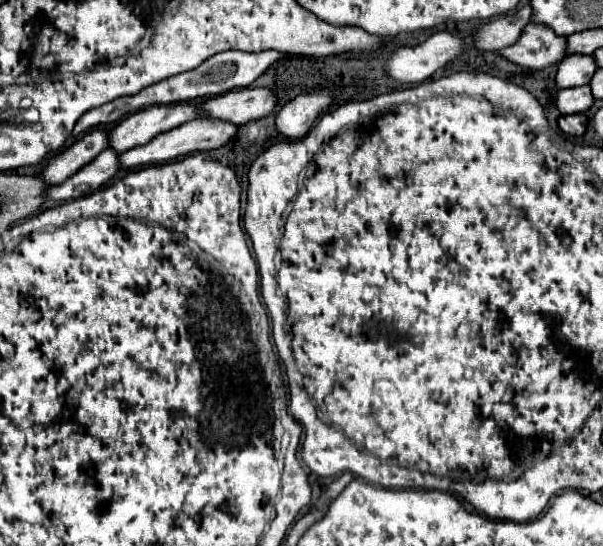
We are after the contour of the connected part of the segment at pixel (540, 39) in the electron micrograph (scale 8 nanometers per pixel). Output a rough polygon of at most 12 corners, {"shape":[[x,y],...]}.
{"shape":[[528,24],[498,50],[512,64],[542,70],[564,58],[566,38]]}

